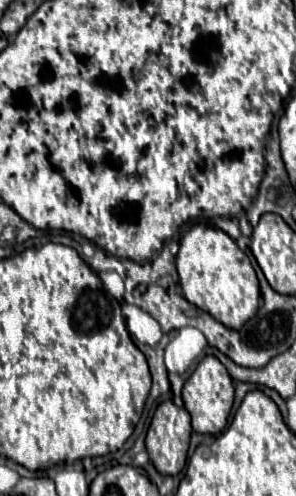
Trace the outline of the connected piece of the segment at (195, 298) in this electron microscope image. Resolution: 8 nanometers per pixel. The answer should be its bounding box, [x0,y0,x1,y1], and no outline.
[176,224,260,330]

